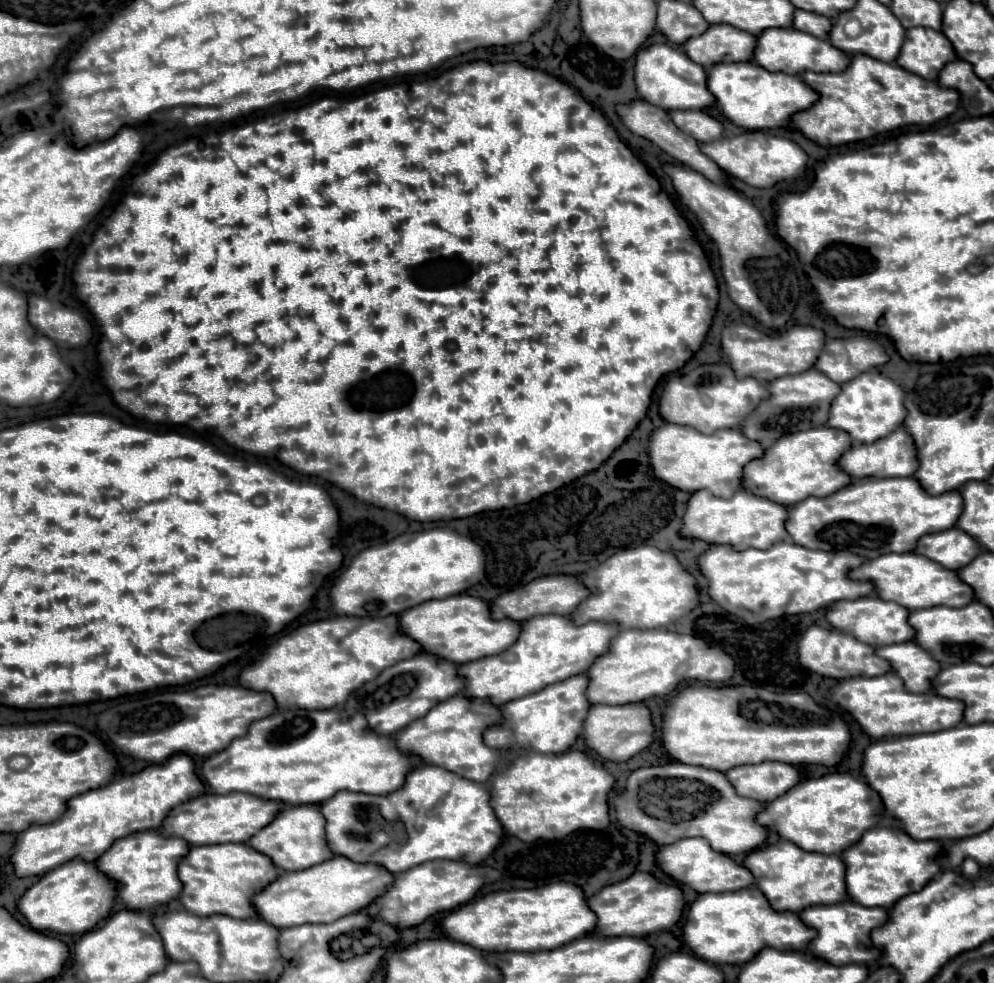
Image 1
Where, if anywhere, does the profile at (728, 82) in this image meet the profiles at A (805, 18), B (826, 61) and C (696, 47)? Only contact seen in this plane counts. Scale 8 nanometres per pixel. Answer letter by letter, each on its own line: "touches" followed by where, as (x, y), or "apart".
A: apart
B: touches (774, 71)
C: touches (729, 62)

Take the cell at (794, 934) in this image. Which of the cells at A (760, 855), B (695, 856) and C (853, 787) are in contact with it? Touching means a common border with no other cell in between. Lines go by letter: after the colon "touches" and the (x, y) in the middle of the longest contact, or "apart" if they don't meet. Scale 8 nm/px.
A: touches (769, 902)
B: touches (726, 891)
C: apart

